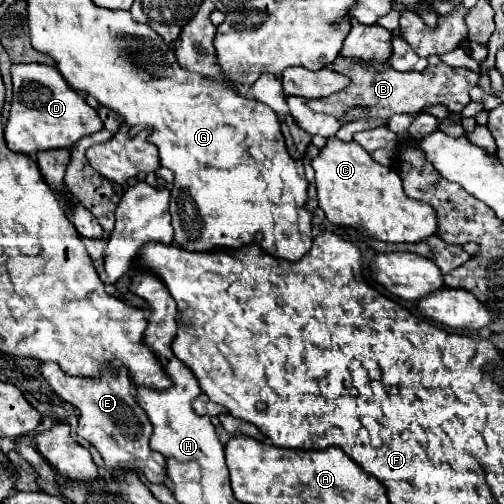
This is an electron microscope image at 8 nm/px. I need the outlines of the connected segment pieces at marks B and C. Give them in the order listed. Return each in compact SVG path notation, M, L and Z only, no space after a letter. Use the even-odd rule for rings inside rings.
M336 57L328 67L334 69L336 73L350 77L350 85L340 93L308 101L306 105L312 107L312 111L316 113L334 115L336 119L340 119L340 123L350 123L350 119L346 117L350 107L368 107L370 117L384 117L384 119L390 119L396 113L418 115L424 107L436 103L444 103L450 113L460 113L470 103L470 89L478 83L480 77L470 69L458 69L446 63L438 63L434 67L430 65L426 71L420 73L418 71L400 73L392 67L364 67L362 63L356 63L352 59Z
M336 137L328 139L328 145L320 151L320 155L312 161L312 167L316 171L316 189L318 189L318 205L326 213L326 219L334 225L350 227L360 231L362 235L386 243L418 243L424 241L438 231L436 211L424 201L414 201L404 195L402 179L392 167L384 167L376 163L358 143L350 141L344 143Z

